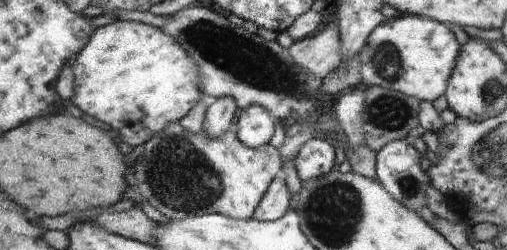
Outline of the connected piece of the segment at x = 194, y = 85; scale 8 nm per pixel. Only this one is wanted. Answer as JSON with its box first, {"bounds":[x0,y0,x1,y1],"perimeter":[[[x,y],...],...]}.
{"bounds":[72,20,205,153],"perimeter":[[[118,20],[109,25],[97,27],[94,33],[92,33],[90,41],[86,43],[86,47],[78,53],[76,61],[72,64],[72,69],[75,77],[74,89],[76,89],[76,93],[72,95],[72,103],[78,107],[80,116],[84,116],[88,120],[104,126],[116,137],[125,152],[137,153],[148,139],[152,139],[152,136],[156,132],[162,131],[168,123],[178,123],[196,107],[198,101],[202,101],[205,98],[205,94],[200,91],[200,73],[198,73],[198,67],[196,67],[196,63],[192,61],[192,57],[190,57],[172,37],[168,37],[162,29],[138,21]]]}

